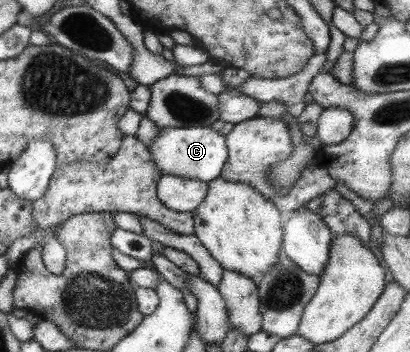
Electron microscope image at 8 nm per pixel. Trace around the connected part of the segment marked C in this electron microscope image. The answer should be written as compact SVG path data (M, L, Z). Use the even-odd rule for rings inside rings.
M209 126L161 127L148 146L157 172L178 176L185 180L208 183L220 176L227 158L224 137Z

